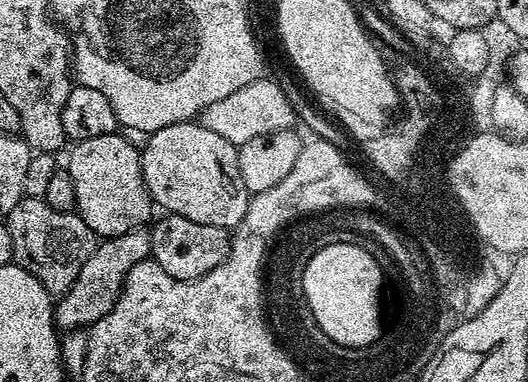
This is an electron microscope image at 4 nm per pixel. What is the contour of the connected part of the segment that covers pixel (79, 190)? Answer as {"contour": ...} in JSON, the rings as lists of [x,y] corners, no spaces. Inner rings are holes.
{"contour":[[[111,132],[98,138],[75,141],[66,164],[66,170],[74,182],[76,212],[100,238],[126,234],[147,225],[148,215],[154,212],[140,165],[141,149],[137,145],[135,148],[126,137],[120,135]]]}

